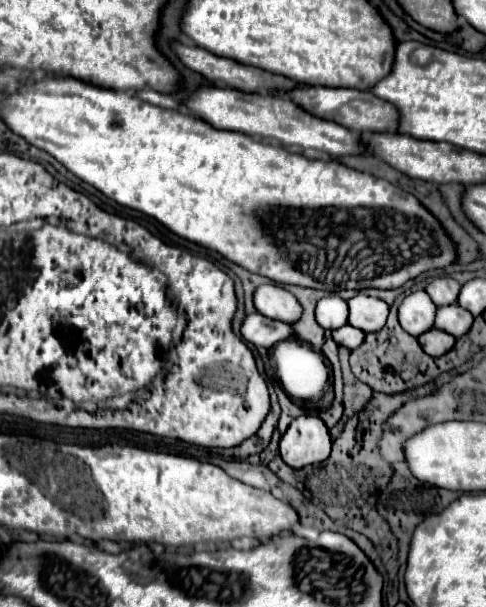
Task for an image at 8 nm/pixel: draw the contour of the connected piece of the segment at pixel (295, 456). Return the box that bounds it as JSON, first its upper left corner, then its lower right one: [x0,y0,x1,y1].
[279,416,331,468]

